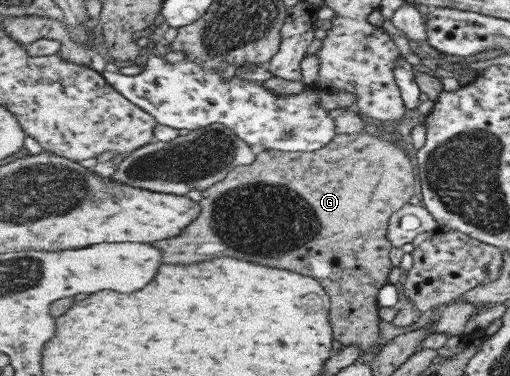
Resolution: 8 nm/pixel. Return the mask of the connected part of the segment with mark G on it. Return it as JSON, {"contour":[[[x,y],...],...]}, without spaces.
{"contour":[[[368,133],[358,134],[341,134],[338,135],[324,149],[315,150],[306,153],[283,153],[277,150],[264,150],[257,152],[256,160],[249,165],[242,165],[232,170],[225,180],[214,184],[209,189],[202,191],[201,199],[201,216],[186,227],[177,237],[169,238],[156,242],[156,246],[166,256],[166,264],[194,264],[194,262],[202,262],[206,260],[206,256],[216,254],[216,256],[232,256],[232,258],[242,258],[248,262],[258,262],[264,266],[278,266],[284,270],[292,270],[303,275],[310,275],[320,280],[332,298],[334,326],[333,335],[335,340],[344,345],[358,345],[361,354],[370,353],[372,347],[384,348],[388,342],[383,342],[380,337],[380,316],[378,316],[378,295],[379,290],[386,286],[391,280],[390,275],[394,270],[394,264],[390,262],[390,250],[393,244],[387,237],[390,226],[391,216],[398,212],[405,204],[410,202],[412,194],[414,194],[414,182],[416,182],[416,174],[414,174],[414,166],[412,160],[406,156],[406,152],[402,147],[396,146],[396,143],[388,140],[382,140],[378,136],[372,136]]]}

